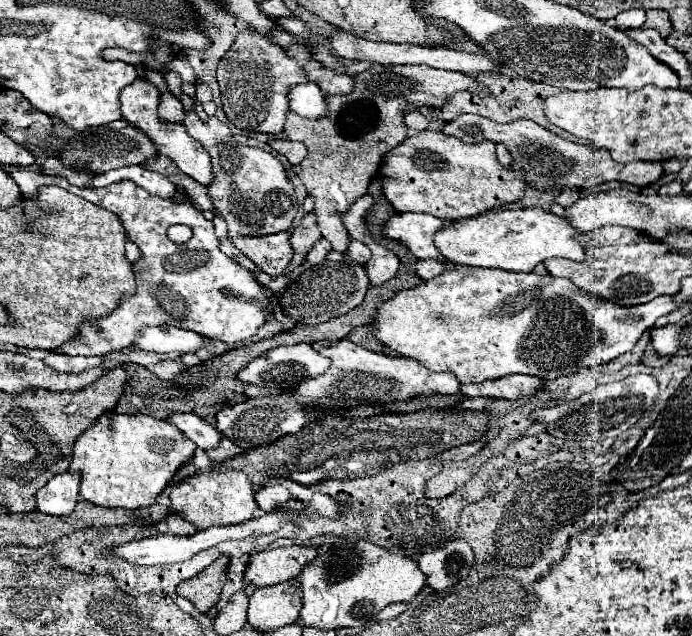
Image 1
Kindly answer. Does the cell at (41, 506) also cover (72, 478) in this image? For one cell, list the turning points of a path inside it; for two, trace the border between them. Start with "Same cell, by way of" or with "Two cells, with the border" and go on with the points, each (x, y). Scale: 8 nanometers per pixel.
Same cell, by way of (59, 496)

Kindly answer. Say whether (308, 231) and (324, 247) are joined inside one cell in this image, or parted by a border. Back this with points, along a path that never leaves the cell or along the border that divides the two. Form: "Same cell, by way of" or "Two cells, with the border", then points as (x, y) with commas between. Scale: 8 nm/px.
Two cells, with the border (305, 260), (306, 254), (309, 252), (309, 249), (316, 242), (318, 242), (318, 240), (320, 240), (321, 237)

